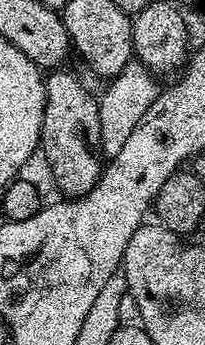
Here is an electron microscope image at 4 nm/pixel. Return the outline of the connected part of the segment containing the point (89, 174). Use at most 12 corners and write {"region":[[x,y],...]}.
{"region":[[45,77],[40,152],[66,198],[101,178],[98,98]]}

